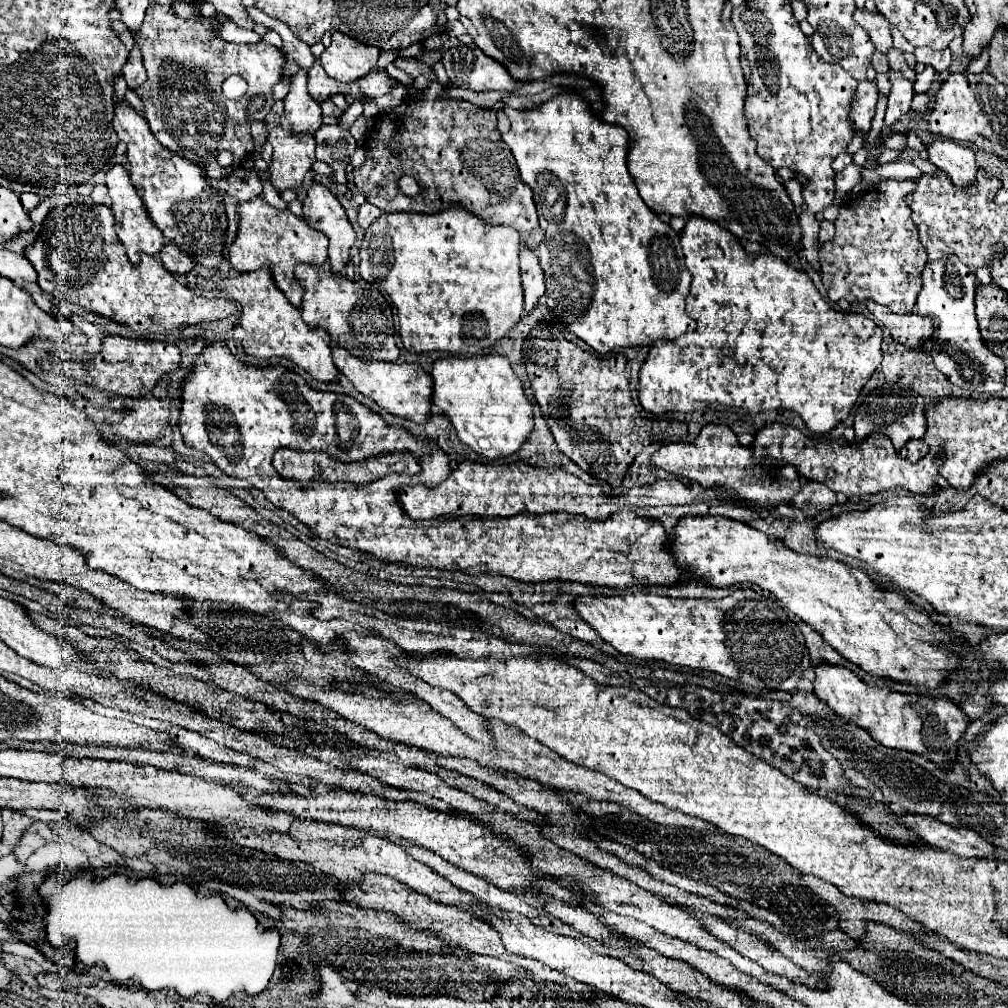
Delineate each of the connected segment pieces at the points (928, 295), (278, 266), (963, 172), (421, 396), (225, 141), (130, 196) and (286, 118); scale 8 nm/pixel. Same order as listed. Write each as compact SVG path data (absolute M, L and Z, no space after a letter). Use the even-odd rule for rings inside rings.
M947 255L939 263L927 263L923 269L923 279L929 279L917 299L919 315L933 319L935 337L931 345L931 357L935 367L955 385L967 389L969 393L989 393L995 395L1005 385L1005 363L1001 357L993 355L981 341L979 325L975 319L975 291L977 279L955 259ZM941 339L941 341L937 341Z
M255 197L237 207L239 211L239 233L235 243L229 247L229 261L235 273L249 273L257 269L269 269L279 291L285 293L293 307L301 307L303 289L295 283L293 269L297 263L321 267L327 261L327 237L319 231L311 231L307 221L295 217L291 211L279 211L271 207L263 197Z
M937 139L927 147L927 151L929 151L929 161L941 171L945 171L955 187L965 189L975 183L979 167L975 163L975 153L969 147Z
M333 347L335 367L353 383L353 387L365 397L373 399L385 413L411 419L415 423L425 423L431 417L431 395L433 383L431 375L419 365L409 363L367 363L365 359L355 359L347 355L341 347Z
M151 3L145 13L145 21L139 31L133 33L135 45L141 51L147 71L147 83L137 87L135 93L143 101L143 117L147 119L151 133L159 143L179 157L185 157L207 171L209 179L223 179L229 171L243 165L253 151L251 119L247 119L249 97L265 97L263 111L257 113L257 121L263 121L273 105L273 87L283 73L283 53L261 41L251 45L227 43L219 35L211 33L213 21L203 17L201 21L183 19L171 7ZM229 75L239 75L247 81L247 95L231 101L221 93L221 85ZM221 151L233 151L233 165L229 169L219 167L217 155Z
M115 165L107 171L107 187L109 187L109 195L111 195L111 211L115 215L115 231L129 255L129 261L137 267L141 261L139 253L157 255L161 251L161 247L165 243L163 233L157 227L153 227L153 223L147 219L147 211L143 211L143 201L139 199L135 187L131 185L131 179L129 179L125 167Z
M301 69L291 79L291 91L285 97L285 113L281 115L281 127L291 133L315 135L323 125L321 107L307 95L307 71Z

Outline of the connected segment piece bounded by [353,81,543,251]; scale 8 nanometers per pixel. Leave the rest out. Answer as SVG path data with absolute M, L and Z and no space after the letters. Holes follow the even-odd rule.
M433 81L423 97L405 101L407 109L401 117L377 117L379 125L371 131L365 143L367 161L353 171L357 189L383 213L413 211L431 215L459 203L489 225L517 229L523 243L535 251L543 241L543 231L537 221L533 195L519 179L511 151L497 143L501 139L501 133L497 131L497 115L491 109L467 101L441 99L441 91L445 89ZM403 175L411 175L419 183L421 195L407 197L399 191L397 181Z

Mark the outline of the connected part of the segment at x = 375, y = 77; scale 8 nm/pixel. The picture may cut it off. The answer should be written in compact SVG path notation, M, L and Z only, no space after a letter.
M371 71L371 75L365 75L363 79L359 79L359 87L365 95L375 99L389 93L395 87L395 81L385 71Z

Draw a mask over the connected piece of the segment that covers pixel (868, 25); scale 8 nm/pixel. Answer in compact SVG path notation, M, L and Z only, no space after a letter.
M856 8L853 19L857 21L859 27L865 29L865 33L869 35L869 39L875 45L875 51L881 51L883 55L887 55L889 49L893 47L889 21L881 13L869 13L864 8Z

